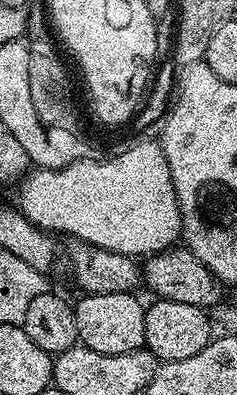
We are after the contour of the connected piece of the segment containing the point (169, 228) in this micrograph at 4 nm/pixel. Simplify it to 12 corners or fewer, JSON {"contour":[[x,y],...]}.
{"contour":[[161,143],[35,167],[17,210],[149,258],[182,240]]}

